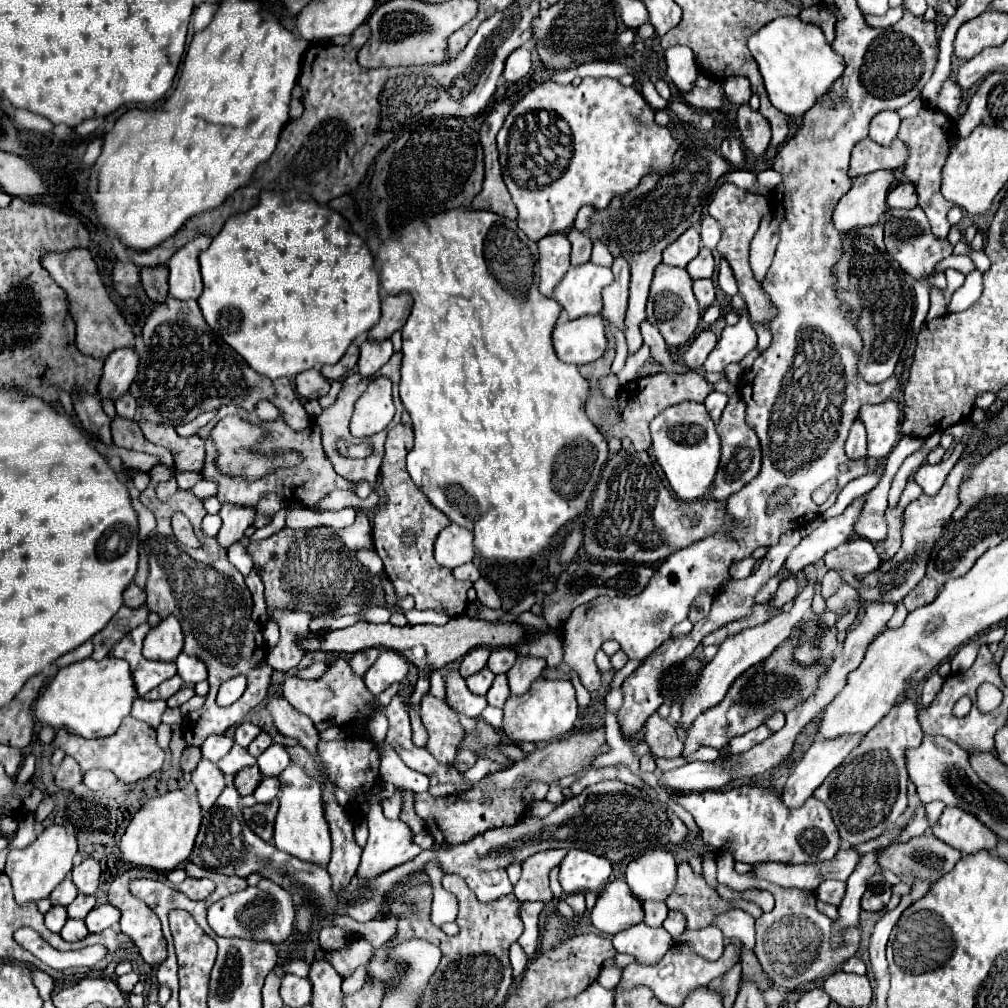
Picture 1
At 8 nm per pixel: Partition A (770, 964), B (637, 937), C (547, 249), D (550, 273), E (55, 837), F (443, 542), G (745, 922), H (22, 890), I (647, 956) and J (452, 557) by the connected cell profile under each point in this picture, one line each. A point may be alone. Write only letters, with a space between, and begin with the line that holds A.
A
B I
C D
E H
F J
G

